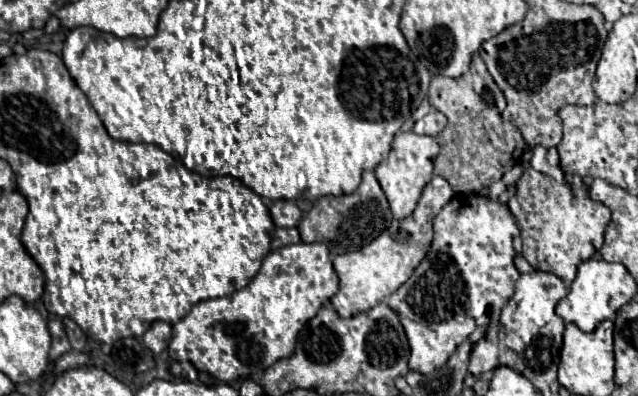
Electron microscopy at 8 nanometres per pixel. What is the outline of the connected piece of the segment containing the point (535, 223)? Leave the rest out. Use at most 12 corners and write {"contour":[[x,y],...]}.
{"contour":[[531,167],[509,211],[525,259],[571,285],[611,211]]}

